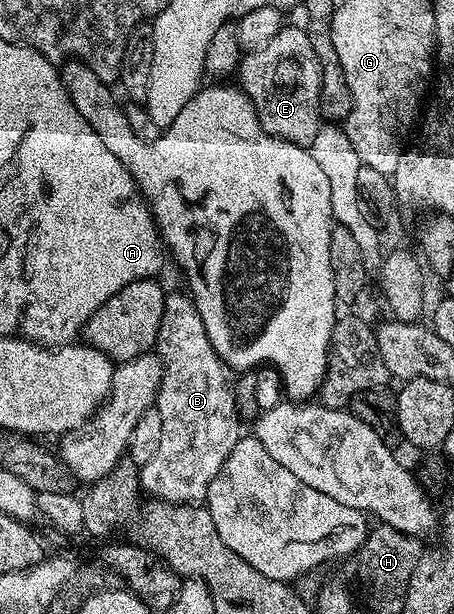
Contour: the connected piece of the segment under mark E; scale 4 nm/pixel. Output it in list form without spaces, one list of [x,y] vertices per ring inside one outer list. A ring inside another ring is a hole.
[[[291,23],[284,24],[281,31],[277,31],[277,35],[273,35],[273,39],[269,39],[269,43],[265,43],[265,47],[261,47],[261,51],[253,51],[246,54],[239,62],[237,70],[237,85],[243,90],[243,94],[250,99],[253,107],[257,111],[257,119],[261,123],[261,127],[271,137],[279,137],[283,141],[288,141],[294,145],[301,145],[309,147],[313,143],[313,139],[317,139],[317,131],[321,124],[321,116],[319,113],[319,96],[321,95],[321,67],[318,65],[316,52],[313,51],[312,44],[309,43],[309,38],[303,27],[291,25]]]

